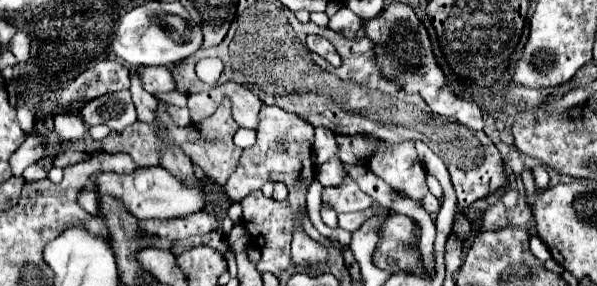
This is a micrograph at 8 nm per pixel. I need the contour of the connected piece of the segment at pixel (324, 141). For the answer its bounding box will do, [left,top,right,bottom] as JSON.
[314,127,336,165]

